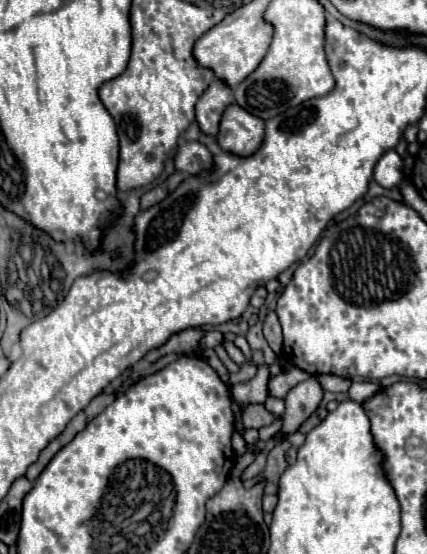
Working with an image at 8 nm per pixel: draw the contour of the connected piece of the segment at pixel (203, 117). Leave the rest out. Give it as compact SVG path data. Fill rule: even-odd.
M213 80L211 86L203 92L203 96L197 100L197 106L195 106L195 118L197 118L197 124L203 134L217 136L221 114L231 102L233 102L231 88L227 88L219 80Z

